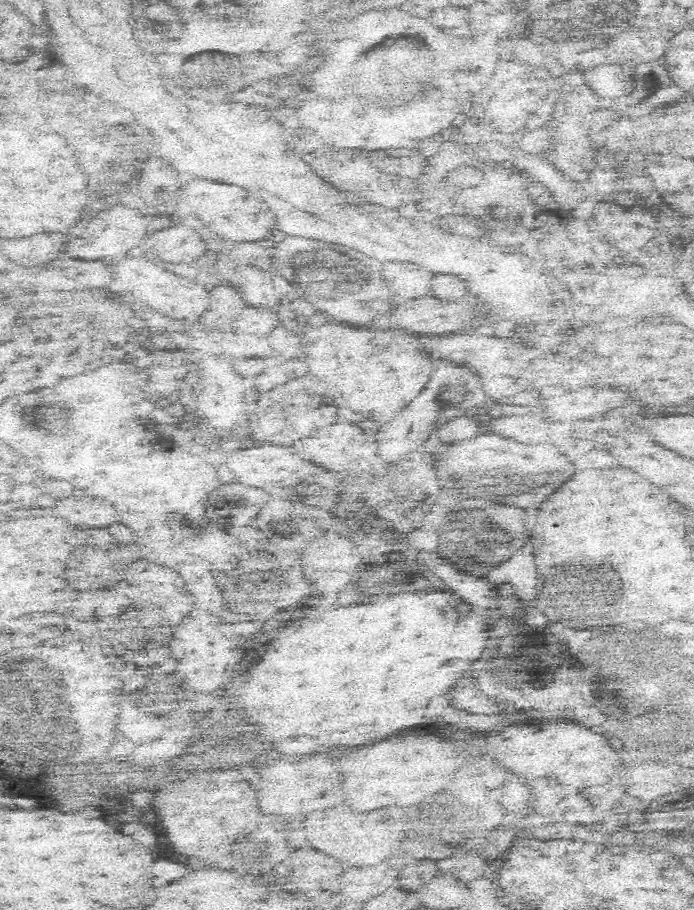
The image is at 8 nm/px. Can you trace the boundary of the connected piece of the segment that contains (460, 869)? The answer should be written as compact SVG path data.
M470 852L437 861L438 874L452 875L469 883L492 876L494 867L485 862L480 853Z

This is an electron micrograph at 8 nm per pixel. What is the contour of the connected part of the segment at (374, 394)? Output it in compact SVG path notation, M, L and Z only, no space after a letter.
M293 310L285 325L292 335L299 337L300 353L297 359L303 361L309 374L316 375L334 387L343 398L344 409L357 412L364 420L364 427L371 430L392 422L408 405L412 404L430 374L432 357L425 350L426 343L411 334L388 327L351 328L326 320L312 321Z

